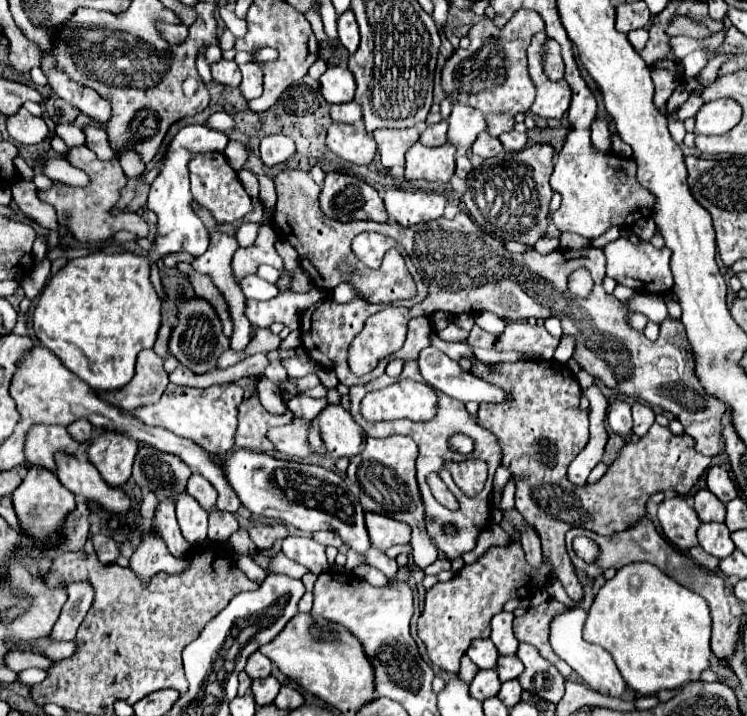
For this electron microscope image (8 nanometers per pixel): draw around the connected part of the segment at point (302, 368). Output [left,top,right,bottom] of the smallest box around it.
[282,353,320,377]

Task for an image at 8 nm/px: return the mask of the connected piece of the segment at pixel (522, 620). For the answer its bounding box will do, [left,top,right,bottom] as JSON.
[514,598,572,675]

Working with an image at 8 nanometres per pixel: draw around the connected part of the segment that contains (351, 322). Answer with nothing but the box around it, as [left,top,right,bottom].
[300,299,386,387]

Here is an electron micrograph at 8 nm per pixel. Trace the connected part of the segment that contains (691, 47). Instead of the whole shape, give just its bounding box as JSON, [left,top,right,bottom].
[670,31,724,59]

